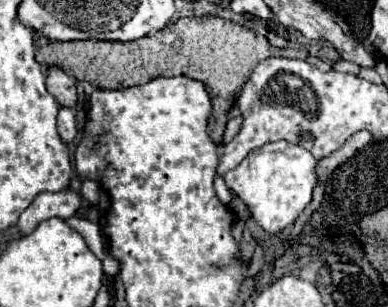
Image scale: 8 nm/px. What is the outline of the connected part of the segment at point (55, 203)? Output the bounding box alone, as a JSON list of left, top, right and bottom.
[18,187,80,235]

